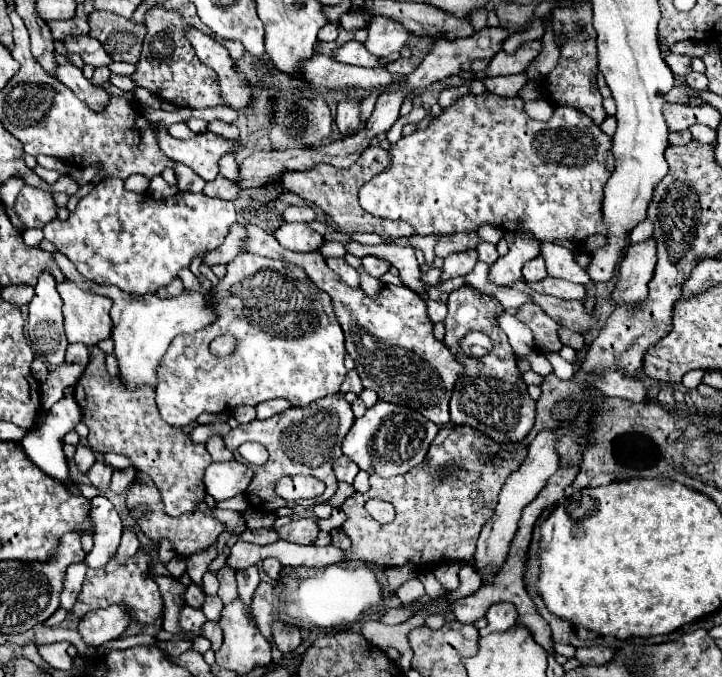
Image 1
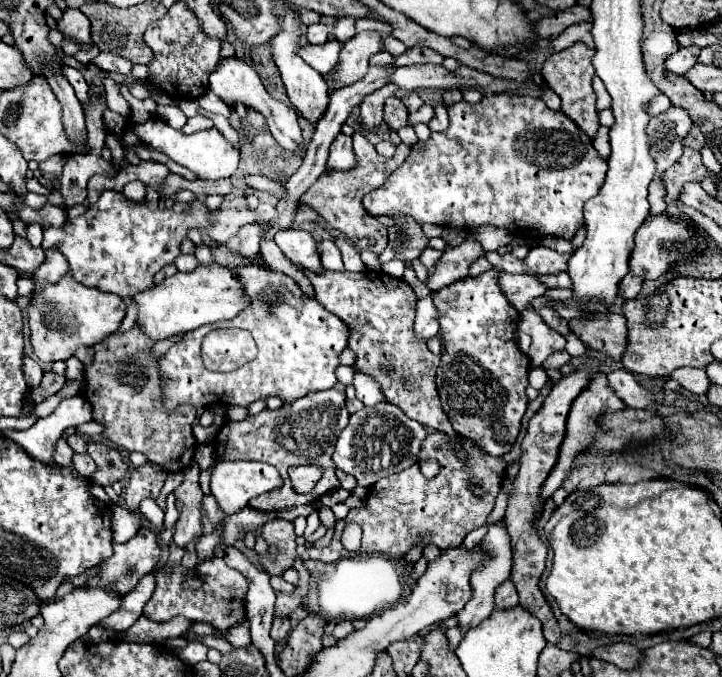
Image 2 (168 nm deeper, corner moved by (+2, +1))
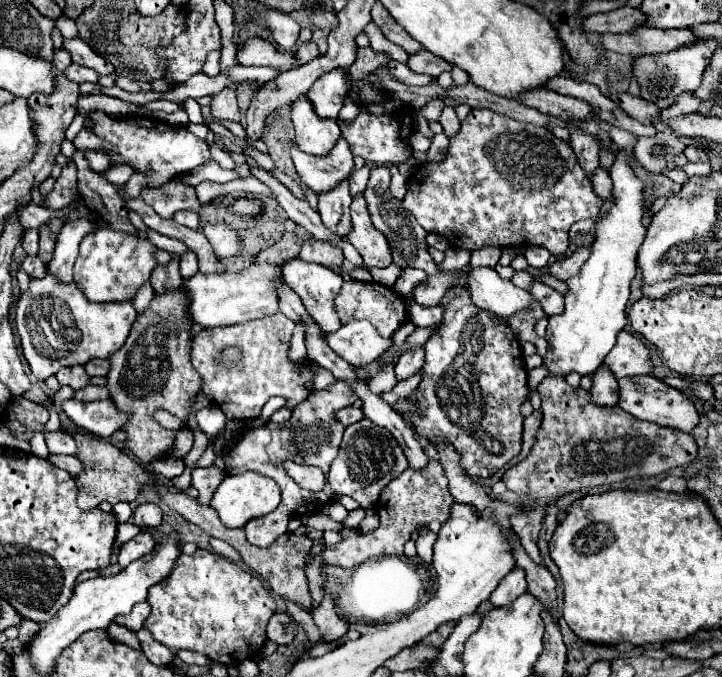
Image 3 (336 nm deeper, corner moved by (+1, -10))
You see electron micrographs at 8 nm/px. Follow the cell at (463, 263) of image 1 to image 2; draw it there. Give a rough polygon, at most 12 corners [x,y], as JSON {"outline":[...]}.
{"outline":[[467,238],[447,248],[429,272],[429,290],[465,278],[483,248]]}

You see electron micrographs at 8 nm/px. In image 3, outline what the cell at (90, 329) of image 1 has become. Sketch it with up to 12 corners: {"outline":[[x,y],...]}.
{"outline":[[48,267],[16,301],[32,375],[110,357],[138,313]]}

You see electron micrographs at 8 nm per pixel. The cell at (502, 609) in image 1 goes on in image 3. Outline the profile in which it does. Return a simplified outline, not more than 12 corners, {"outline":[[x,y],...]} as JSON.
{"outline":[[516,567],[500,581],[490,601],[512,603],[526,591],[526,573]]}

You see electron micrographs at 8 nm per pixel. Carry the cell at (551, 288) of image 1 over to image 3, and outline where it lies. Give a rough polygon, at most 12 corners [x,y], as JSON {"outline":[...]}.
{"outline":[[490,267],[468,273],[472,303],[494,315],[530,307],[532,295]]}

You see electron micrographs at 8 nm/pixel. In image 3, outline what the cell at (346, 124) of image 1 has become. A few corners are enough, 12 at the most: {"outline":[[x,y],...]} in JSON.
{"outline":[[348,181],[318,195],[322,223],[338,237],[352,231]]}

